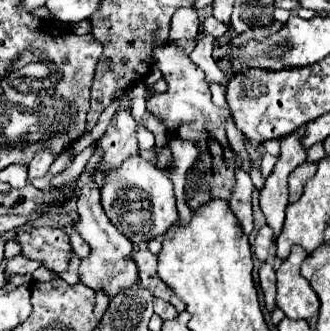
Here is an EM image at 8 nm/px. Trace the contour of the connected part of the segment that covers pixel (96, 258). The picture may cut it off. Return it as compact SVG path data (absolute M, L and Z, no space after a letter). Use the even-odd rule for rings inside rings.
M103 149L93 153L93 157L87 161L77 181L81 185L81 191L77 197L77 211L81 215L81 221L75 227L81 233L81 237L91 245L91 255L81 261L79 279L93 291L105 291L109 297L113 297L115 293L123 291L123 287L131 287L131 283L135 283L137 265L131 259L133 243L111 225L111 221L101 209L101 203L99 203L99 163L101 161L103 161Z

